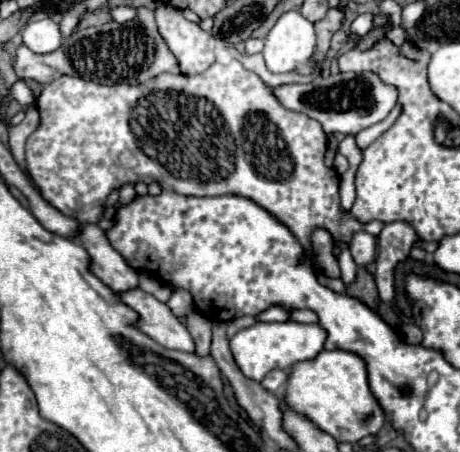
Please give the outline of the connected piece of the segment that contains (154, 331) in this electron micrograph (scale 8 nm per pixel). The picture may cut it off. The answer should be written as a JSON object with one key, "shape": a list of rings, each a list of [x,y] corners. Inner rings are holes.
{"shape":[[[135,288],[119,294],[121,300],[139,314],[139,330],[165,348],[179,352],[195,352],[195,342],[189,336],[185,324],[171,312],[171,308],[159,302],[155,296]]]}

